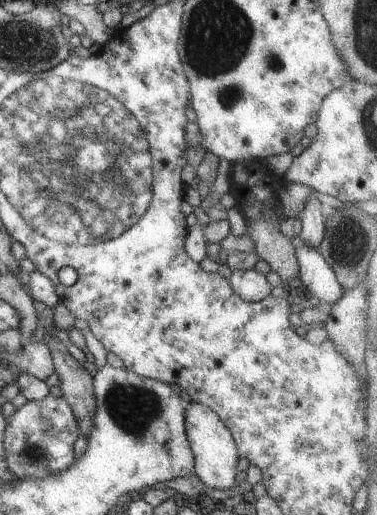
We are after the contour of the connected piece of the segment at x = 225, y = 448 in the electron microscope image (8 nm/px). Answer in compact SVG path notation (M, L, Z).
M191 401L186 408L185 431L194 460L194 474L198 480L208 488L228 490L234 484L238 455L232 434L224 422L208 406Z

